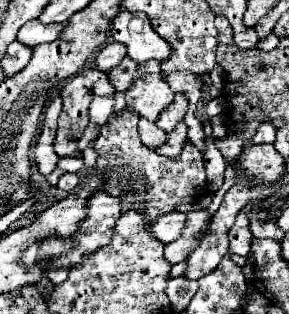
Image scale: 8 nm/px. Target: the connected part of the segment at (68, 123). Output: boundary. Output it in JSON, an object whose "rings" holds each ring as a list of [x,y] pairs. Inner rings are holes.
{"rings":[[[81,69],[73,79],[69,79],[63,89],[61,89],[61,97],[63,97],[63,111],[61,111],[61,117],[59,117],[59,127],[57,127],[57,137],[53,141],[53,149],[59,157],[79,157],[81,151],[77,149],[77,143],[87,127],[87,121],[89,121],[89,105],[93,101],[95,95],[105,95],[105,97],[113,97],[115,95],[115,89],[113,85],[109,83],[107,79],[107,73],[103,71],[95,71],[95,69]]]}

